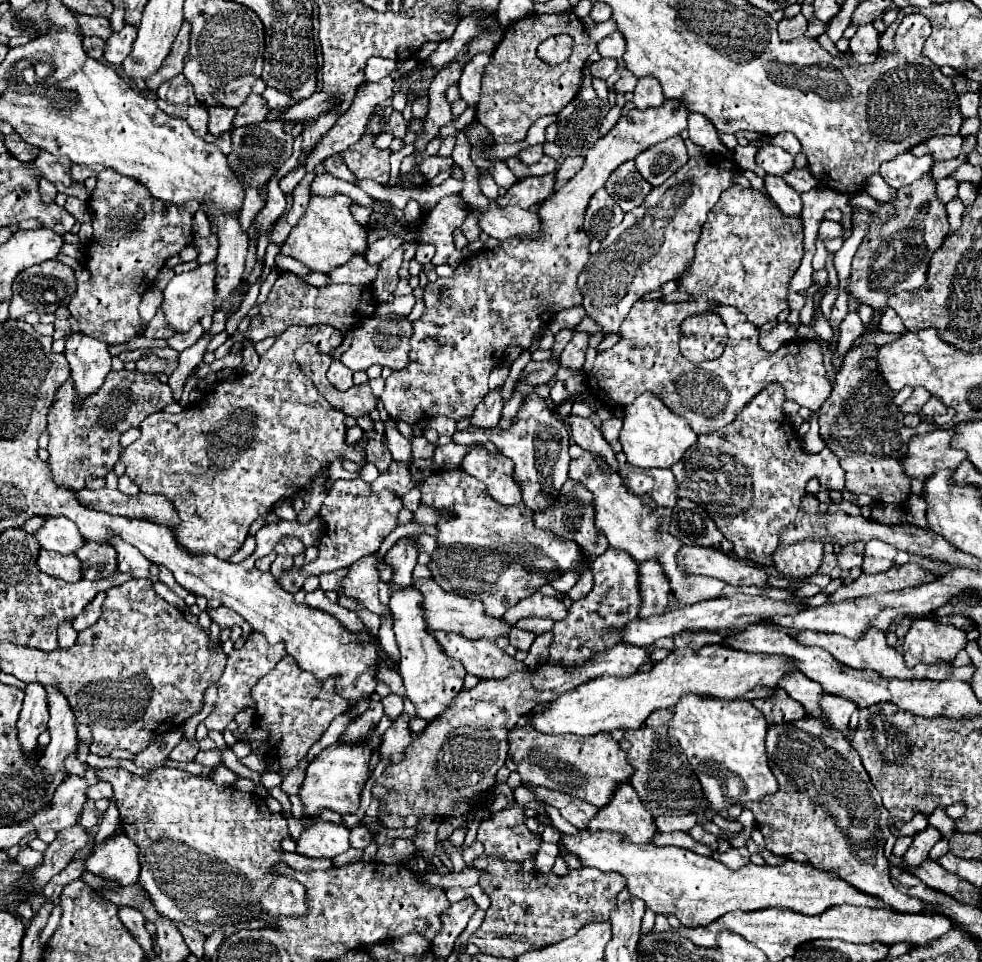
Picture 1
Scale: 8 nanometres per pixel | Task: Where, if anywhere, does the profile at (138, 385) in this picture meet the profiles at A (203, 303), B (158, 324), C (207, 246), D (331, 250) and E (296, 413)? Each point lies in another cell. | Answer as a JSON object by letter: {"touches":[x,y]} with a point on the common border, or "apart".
{"A":"apart","B":"apart","C":"apart","D":"apart","E":{"touches":[148,415]}}

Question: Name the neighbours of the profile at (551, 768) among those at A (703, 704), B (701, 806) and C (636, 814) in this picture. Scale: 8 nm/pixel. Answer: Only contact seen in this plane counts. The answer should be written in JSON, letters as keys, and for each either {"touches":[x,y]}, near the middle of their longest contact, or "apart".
{"A":"apart","B":{"touches":[627,760]},"C":{"touches":[613,794]}}

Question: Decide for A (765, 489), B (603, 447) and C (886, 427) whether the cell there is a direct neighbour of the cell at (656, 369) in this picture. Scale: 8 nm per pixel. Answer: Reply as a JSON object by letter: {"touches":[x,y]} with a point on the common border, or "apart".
{"A":{"touches":[747,404]},"B":"apart","C":{"touches":[827,398]}}

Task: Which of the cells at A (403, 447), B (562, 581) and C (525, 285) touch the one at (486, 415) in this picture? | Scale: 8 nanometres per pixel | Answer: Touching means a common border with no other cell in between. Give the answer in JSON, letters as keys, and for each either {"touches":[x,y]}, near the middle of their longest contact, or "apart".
{"A":"apart","B":"apart","C":{"touches":[479,404]}}

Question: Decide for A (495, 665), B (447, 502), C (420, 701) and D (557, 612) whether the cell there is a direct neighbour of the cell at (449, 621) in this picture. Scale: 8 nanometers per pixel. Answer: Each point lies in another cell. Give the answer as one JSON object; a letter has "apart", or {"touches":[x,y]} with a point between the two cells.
{"A":{"touches":[461,634]},"B":{"touches":[467,597]},"C":{"touches":[420,606]},"D":{"touches":[506,622]}}

